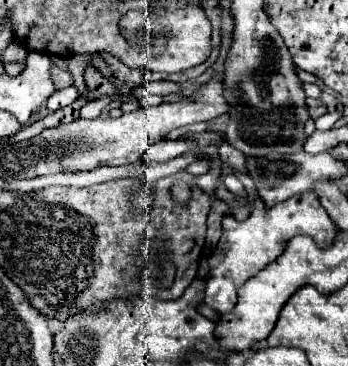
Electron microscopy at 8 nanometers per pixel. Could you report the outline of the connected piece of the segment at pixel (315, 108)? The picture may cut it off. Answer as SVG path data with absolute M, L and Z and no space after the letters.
M306 98L306 108L310 112L310 118L316 120L318 116L324 116L328 110L326 110L326 104L320 100L320 98Z

